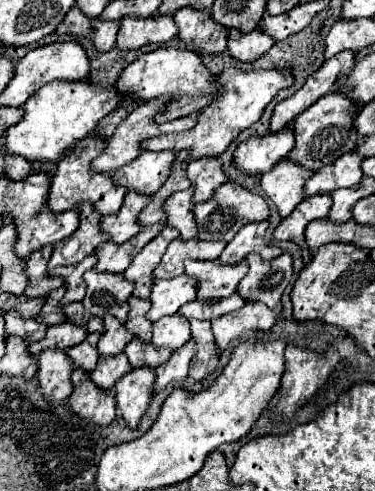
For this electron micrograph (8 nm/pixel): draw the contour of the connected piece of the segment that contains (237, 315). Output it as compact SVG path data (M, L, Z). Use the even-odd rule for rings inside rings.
M245 302L241 310L235 310L223 318L215 318L211 324L219 352L223 352L233 338L247 338L255 332L267 332L275 324L279 312L281 306L269 310L261 302Z

